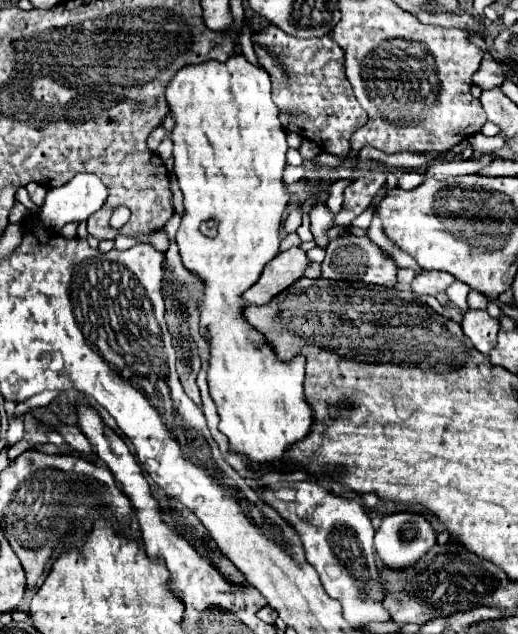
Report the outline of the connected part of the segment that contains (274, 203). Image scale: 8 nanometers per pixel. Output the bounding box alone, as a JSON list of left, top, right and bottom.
[166,54,314,472]

